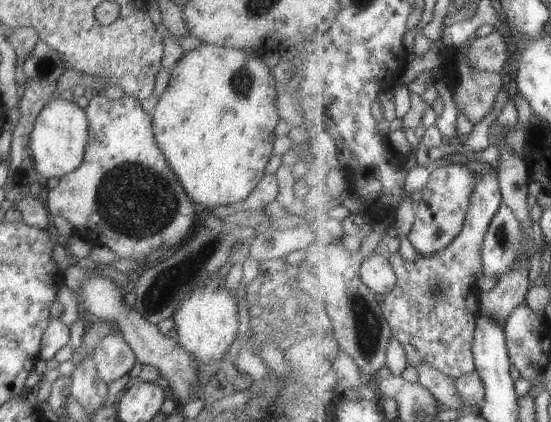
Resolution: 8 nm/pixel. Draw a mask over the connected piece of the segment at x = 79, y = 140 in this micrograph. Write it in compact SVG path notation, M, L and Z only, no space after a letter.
M58 95L50 98L37 114L30 132L29 148L39 177L60 178L73 172L82 163L87 137L88 122L84 110Z

